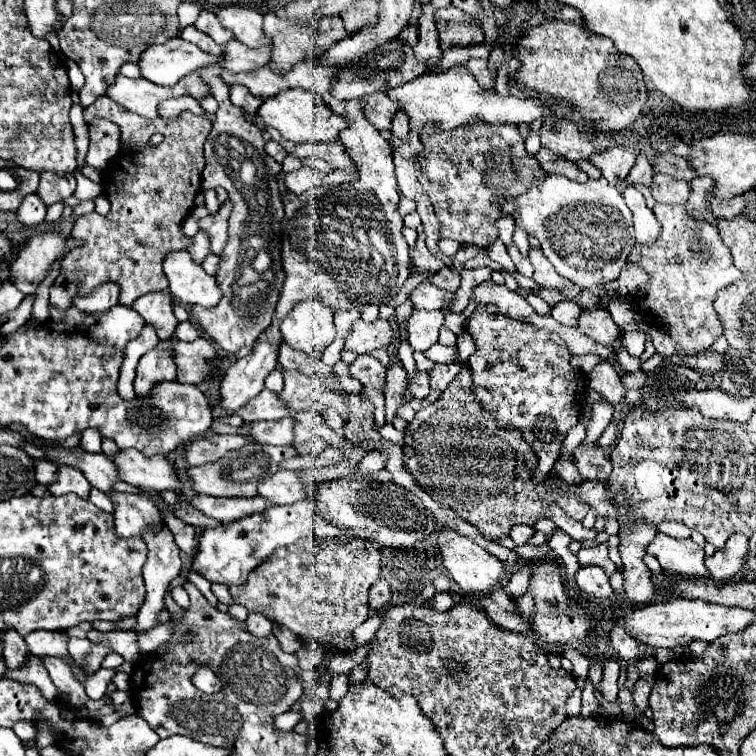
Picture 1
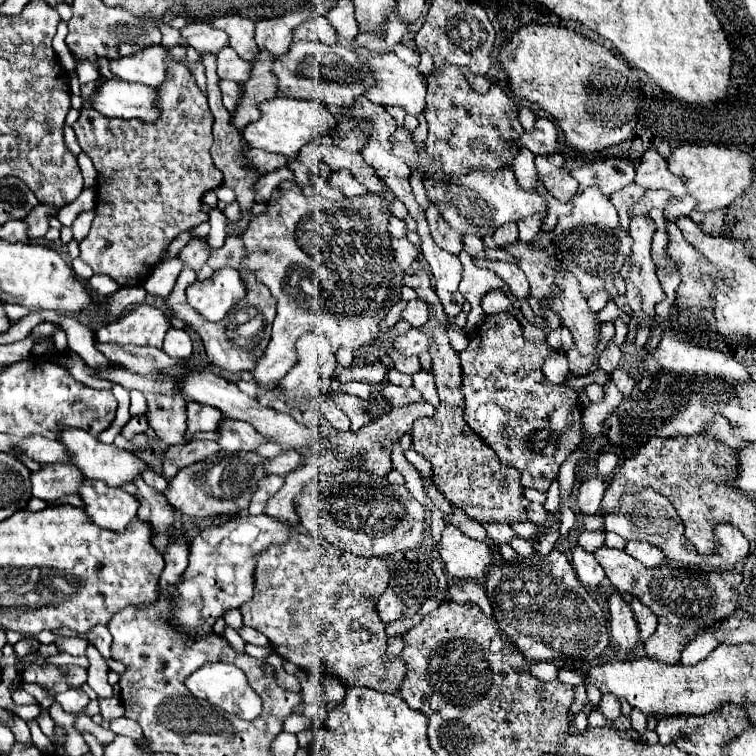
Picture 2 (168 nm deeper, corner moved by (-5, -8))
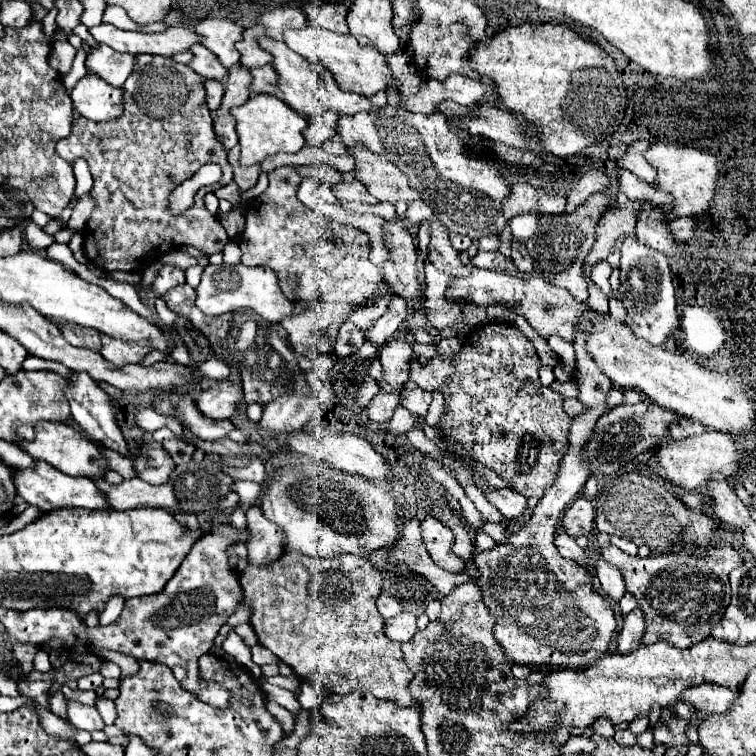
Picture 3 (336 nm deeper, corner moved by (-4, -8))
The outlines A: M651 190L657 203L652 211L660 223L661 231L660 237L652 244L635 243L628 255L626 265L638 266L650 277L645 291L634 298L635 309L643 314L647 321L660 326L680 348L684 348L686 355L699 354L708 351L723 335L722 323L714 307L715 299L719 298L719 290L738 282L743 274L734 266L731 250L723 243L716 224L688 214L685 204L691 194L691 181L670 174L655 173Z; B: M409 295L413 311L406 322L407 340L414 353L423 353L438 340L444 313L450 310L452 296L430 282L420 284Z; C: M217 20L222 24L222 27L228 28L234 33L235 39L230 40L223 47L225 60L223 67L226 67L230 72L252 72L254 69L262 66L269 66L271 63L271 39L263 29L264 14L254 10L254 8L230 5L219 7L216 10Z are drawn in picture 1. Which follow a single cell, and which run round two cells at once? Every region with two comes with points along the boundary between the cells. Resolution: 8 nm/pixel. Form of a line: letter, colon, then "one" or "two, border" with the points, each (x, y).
A: two, border (657, 203), (682, 203), (684, 205)
B: two, border (413, 309), (433, 310), (442, 308), (444, 310)
C: two, border (235, 39), (239, 39), (250, 47), (270, 44)

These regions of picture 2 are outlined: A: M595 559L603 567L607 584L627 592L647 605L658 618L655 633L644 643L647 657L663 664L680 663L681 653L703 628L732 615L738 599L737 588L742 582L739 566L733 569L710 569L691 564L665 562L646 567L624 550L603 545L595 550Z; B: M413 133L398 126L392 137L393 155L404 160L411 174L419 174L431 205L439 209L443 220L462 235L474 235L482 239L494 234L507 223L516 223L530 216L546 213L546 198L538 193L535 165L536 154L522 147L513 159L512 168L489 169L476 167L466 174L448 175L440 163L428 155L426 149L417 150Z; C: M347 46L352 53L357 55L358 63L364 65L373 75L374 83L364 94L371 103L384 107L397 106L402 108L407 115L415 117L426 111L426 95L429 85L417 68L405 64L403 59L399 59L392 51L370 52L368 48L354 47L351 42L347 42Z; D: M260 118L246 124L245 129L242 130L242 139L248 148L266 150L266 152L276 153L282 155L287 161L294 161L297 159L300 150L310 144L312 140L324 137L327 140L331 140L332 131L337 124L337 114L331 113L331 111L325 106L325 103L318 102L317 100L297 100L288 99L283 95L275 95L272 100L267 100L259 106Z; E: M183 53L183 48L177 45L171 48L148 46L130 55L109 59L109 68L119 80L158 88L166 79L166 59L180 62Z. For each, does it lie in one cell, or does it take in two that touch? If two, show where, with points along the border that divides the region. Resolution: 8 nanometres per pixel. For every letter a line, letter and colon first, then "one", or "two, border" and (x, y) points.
A: one
B: two, border (511, 169), (518, 185), (527, 191), (537, 192)
C: one
D: one
E: one

